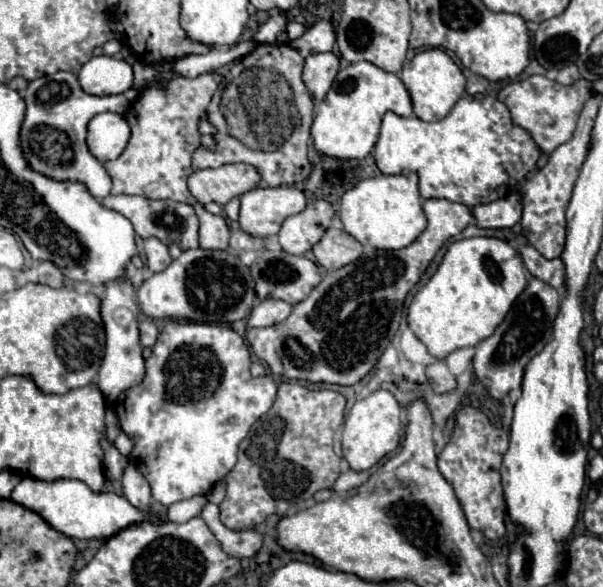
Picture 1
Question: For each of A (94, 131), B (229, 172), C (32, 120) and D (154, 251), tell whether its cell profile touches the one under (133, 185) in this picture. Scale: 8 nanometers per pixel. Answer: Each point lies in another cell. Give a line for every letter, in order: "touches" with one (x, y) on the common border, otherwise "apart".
A: touches (127, 141)
B: touches (189, 189)
C: touches (108, 175)
D: apart

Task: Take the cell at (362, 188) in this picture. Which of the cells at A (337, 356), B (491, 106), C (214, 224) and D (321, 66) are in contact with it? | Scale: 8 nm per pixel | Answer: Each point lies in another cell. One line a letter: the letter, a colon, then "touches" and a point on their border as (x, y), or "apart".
A: touches (408, 244)
B: touches (407, 173)
C: apart
D: apart

